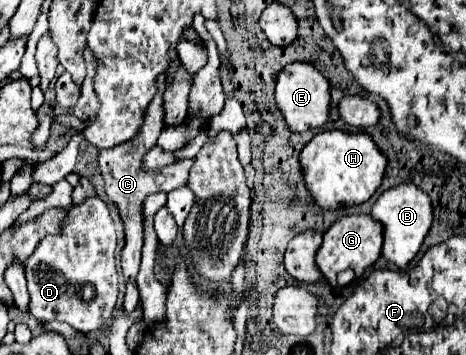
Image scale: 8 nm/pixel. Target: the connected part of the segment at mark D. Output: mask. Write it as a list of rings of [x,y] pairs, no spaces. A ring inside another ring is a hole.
[[[95,196],[69,206],[69,220],[65,220],[61,234],[41,240],[33,256],[25,260],[29,312],[39,322],[69,322],[79,332],[101,328],[113,314],[119,294],[115,246],[117,236],[113,220],[101,198]]]

